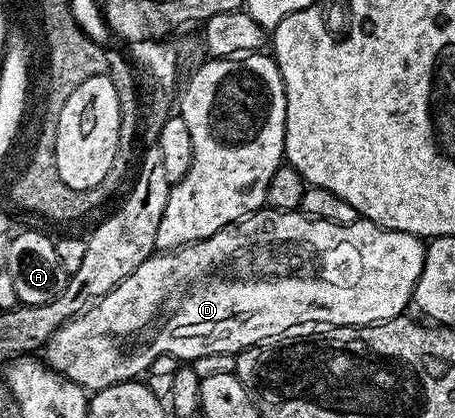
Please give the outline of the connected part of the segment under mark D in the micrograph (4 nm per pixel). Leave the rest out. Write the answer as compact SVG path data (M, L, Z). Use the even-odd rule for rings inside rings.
M261 208L247 218L241 218L238 222L231 222L223 226L214 236L203 238L197 242L191 242L189 246L182 246L179 250L171 252L156 252L146 259L126 280L122 280L113 290L106 292L93 302L84 313L77 318L71 318L64 323L58 332L43 347L42 354L52 369L58 371L63 378L68 378L74 384L84 387L85 391L95 392L113 386L119 382L130 382L141 377L140 373L151 371L154 360L163 354L174 356L177 360L195 360L202 356L214 356L215 354L237 355L240 351L251 346L261 345L269 340L275 340L285 332L292 332L295 326L303 322L324 322L325 327L330 326L371 326L378 322L385 322L391 318L401 317L404 310L413 301L418 276L424 267L425 239L410 232L398 232L397 230L383 230L378 224L367 220L357 220L350 224L338 224L327 222L317 218L309 218L307 214L301 214L295 210L273 210Z

